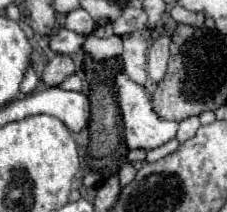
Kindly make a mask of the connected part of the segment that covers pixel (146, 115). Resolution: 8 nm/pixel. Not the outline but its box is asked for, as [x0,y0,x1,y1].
[116,73,178,151]

